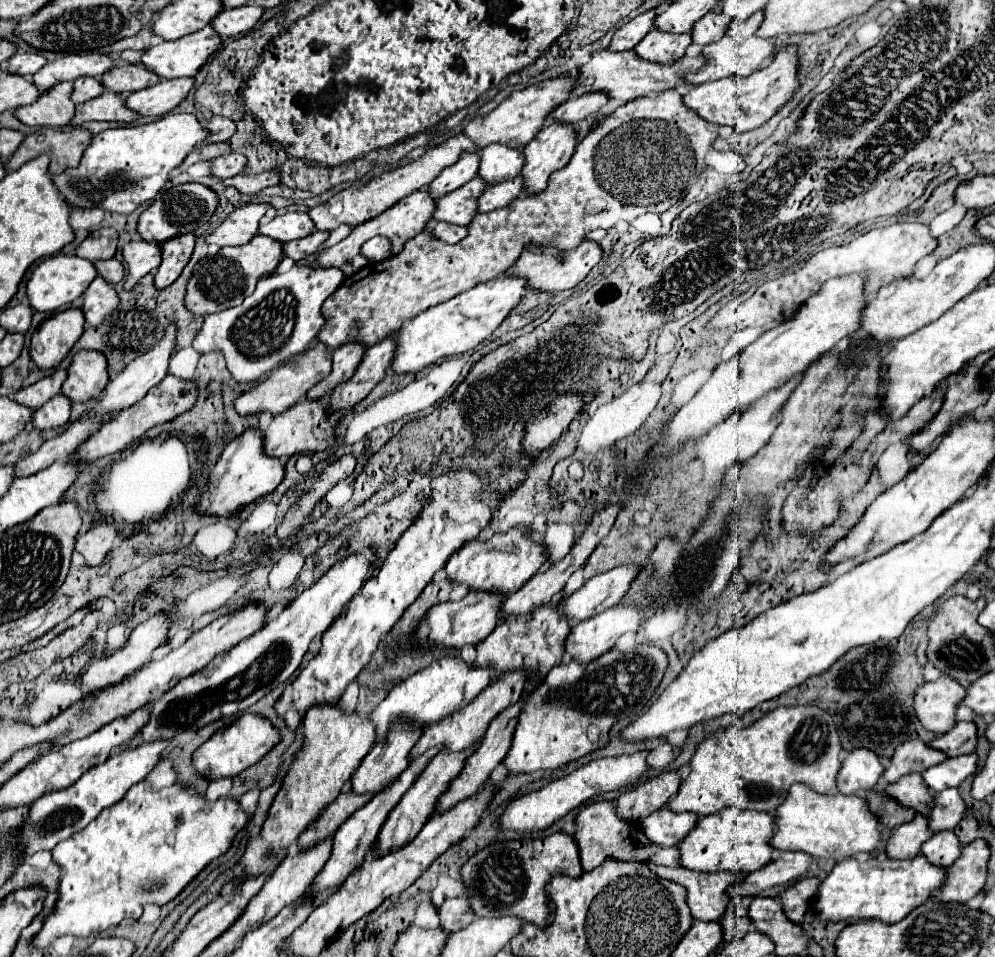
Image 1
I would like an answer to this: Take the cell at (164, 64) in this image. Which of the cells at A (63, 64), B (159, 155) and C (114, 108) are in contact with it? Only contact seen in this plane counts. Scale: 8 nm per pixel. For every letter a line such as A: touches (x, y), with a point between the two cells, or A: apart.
A: apart
B: apart
C: apart

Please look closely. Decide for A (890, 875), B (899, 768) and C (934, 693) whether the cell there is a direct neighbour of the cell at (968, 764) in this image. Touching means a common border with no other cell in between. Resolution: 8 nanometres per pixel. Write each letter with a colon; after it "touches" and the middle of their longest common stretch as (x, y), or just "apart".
A: apart
B: touches (933, 765)
C: apart

